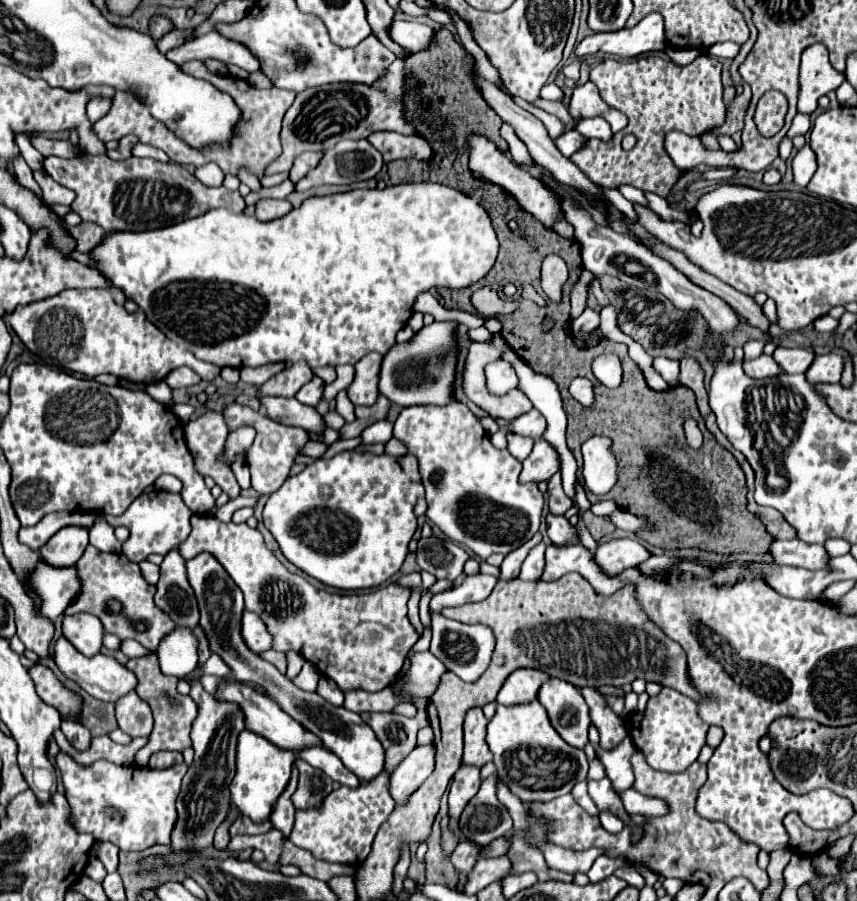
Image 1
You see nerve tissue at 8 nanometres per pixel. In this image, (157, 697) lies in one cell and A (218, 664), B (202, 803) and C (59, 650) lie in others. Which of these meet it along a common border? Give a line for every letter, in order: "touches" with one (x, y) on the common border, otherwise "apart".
A: apart
B: touches (194, 719)
C: touches (134, 674)

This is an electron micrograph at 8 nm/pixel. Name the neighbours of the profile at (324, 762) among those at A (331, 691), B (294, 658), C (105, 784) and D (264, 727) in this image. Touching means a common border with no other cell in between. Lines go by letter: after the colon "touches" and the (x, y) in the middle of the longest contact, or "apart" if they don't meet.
A: apart
B: apart
C: apart
D: touches (310, 746)

